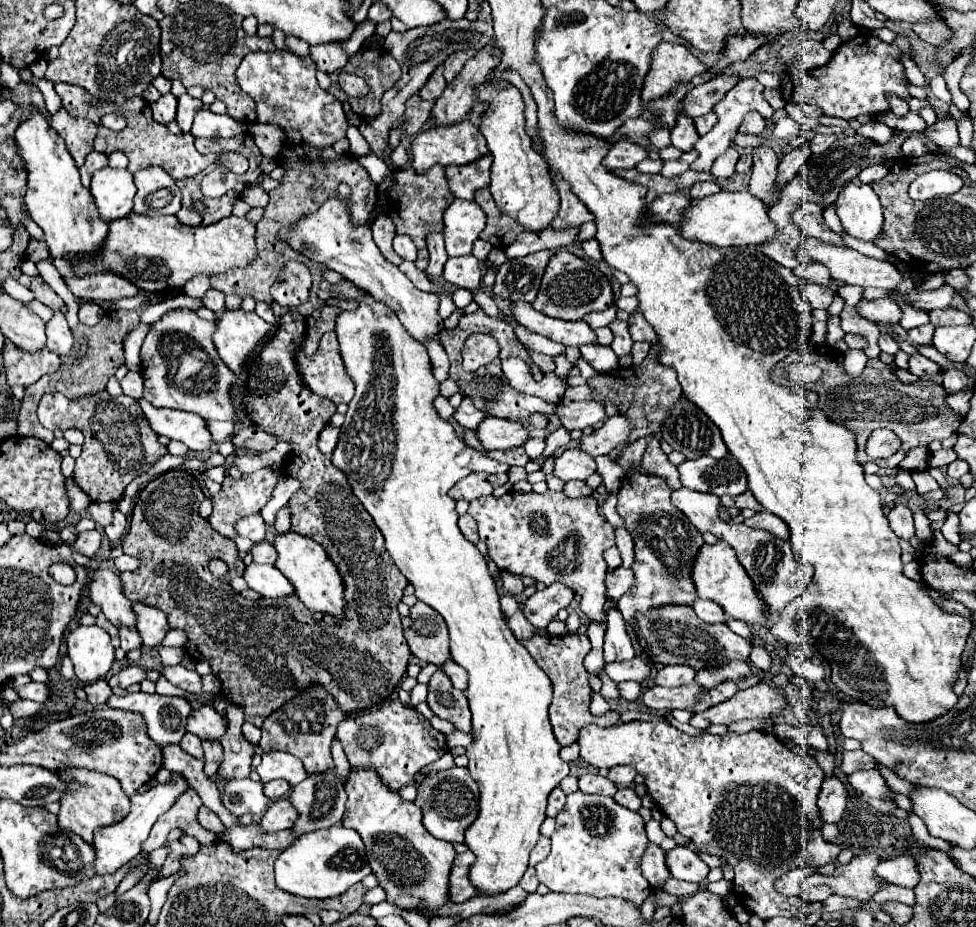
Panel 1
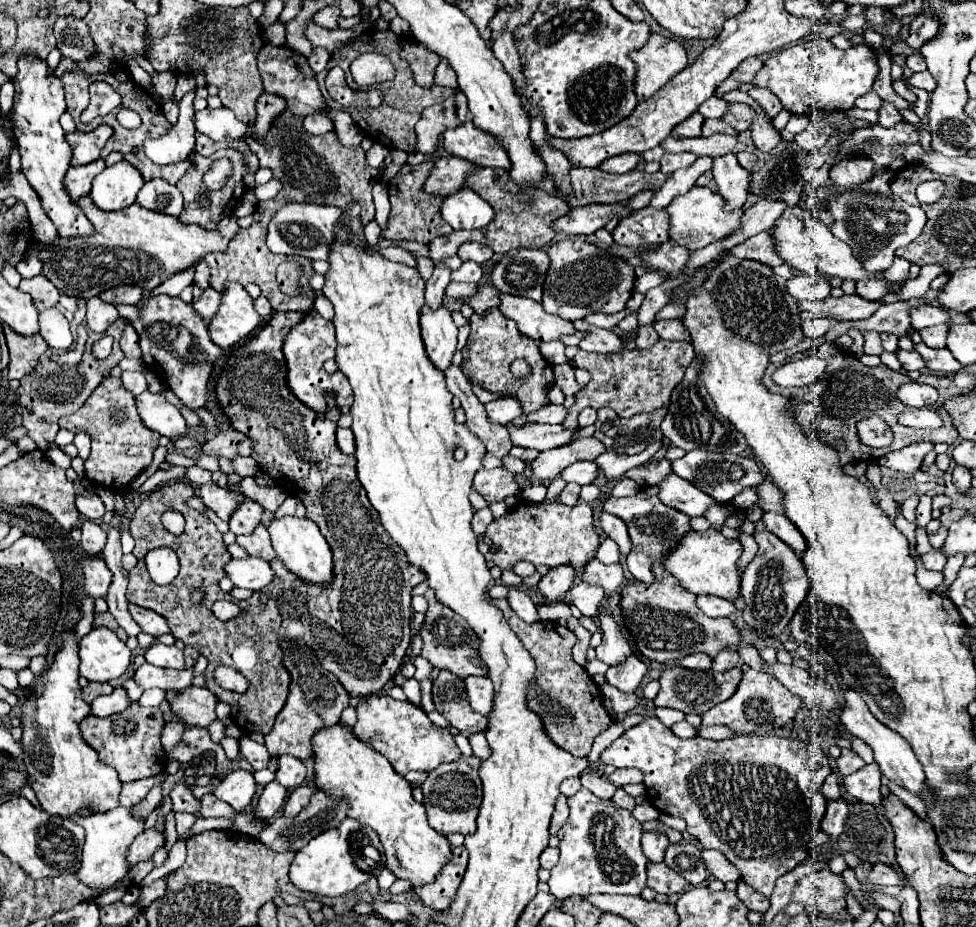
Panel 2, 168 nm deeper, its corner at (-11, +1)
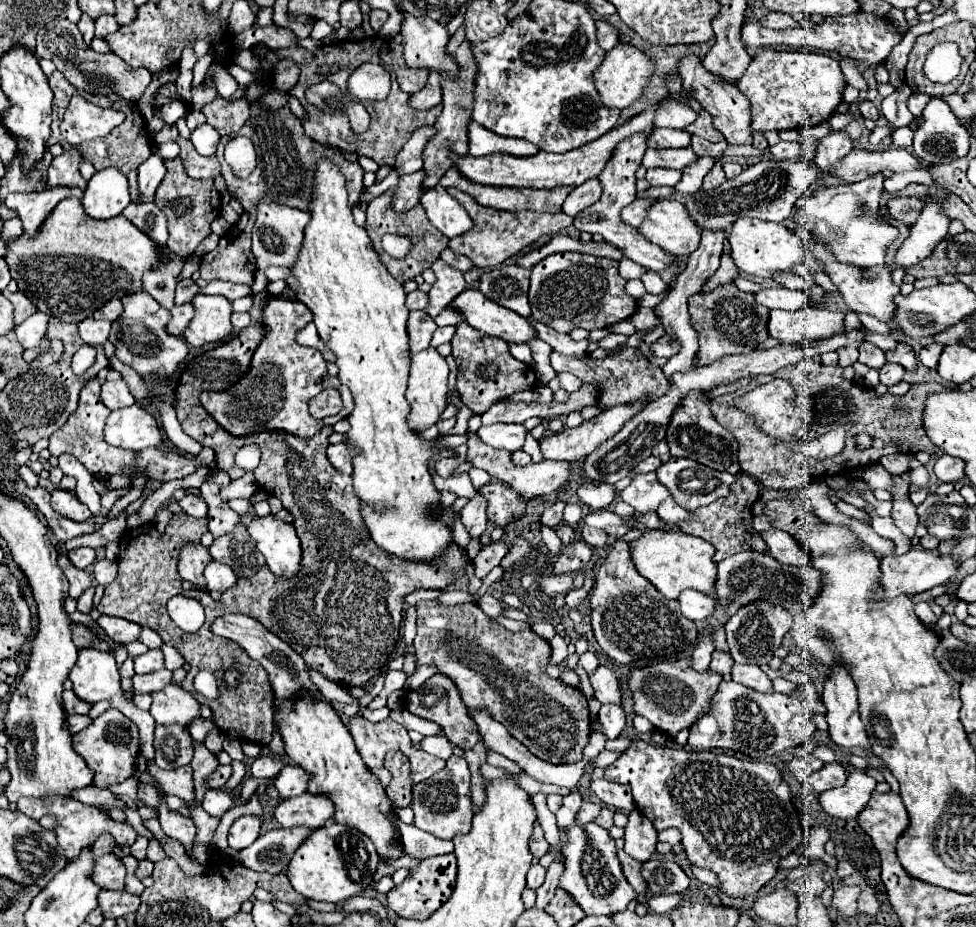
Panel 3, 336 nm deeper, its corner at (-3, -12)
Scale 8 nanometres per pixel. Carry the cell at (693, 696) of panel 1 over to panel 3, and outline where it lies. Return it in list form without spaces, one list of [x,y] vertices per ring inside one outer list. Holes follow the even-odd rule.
[[[690,658],[664,660],[656,666],[636,668],[630,676],[630,688],[634,692],[634,714],[648,718],[660,732],[676,736],[682,728],[690,728],[698,716],[706,714],[720,682],[720,674],[714,674],[710,670],[706,674],[698,674],[692,670]]]

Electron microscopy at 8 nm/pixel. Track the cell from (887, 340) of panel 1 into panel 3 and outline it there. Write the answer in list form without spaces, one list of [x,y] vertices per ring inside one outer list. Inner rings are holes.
[[[862,342],[858,362],[866,364],[868,368],[882,368],[884,362],[886,362],[886,356],[884,356],[884,352],[878,346],[874,346],[870,342]]]

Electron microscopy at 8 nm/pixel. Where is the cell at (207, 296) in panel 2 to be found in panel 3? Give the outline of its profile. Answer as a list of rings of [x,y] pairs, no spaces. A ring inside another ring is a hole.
[[[182,304],[182,306],[174,306],[170,312],[172,312],[172,320],[170,320],[170,326],[166,330],[170,330],[170,334],[174,334],[174,336],[182,336],[186,326],[194,318],[194,306]]]

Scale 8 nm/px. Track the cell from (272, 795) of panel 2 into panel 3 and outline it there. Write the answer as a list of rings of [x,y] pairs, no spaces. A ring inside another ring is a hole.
[[[240,816],[228,832],[228,846],[234,850],[248,848],[260,836],[262,822],[264,818],[260,816]]]

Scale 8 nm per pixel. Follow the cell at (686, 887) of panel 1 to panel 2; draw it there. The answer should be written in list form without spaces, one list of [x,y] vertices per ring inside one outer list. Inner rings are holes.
[[[648,863],[648,887],[656,893],[674,895],[690,889],[690,883],[668,869],[664,863]]]

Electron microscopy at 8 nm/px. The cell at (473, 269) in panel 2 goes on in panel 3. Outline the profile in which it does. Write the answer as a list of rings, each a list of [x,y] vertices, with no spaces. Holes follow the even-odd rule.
[[[436,260],[432,264],[432,270],[436,274],[436,284],[430,290],[430,306],[426,308],[428,316],[436,316],[442,308],[446,308],[460,292],[464,292],[464,276],[462,272],[446,266],[446,262]]]

